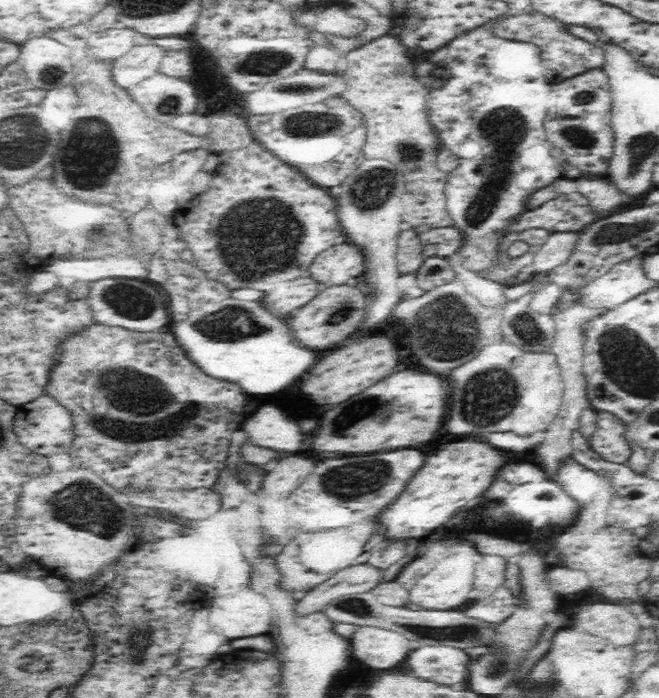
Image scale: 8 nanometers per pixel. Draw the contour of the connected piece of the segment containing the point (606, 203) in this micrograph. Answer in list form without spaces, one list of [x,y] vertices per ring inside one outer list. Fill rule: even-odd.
[[[596,178],[596,180],[578,180],[576,184],[578,184],[578,192],[584,194],[584,196],[588,196],[592,200],[593,208],[597,208],[597,210],[624,204],[630,198],[625,192],[622,194],[608,180],[600,180],[600,178]]]

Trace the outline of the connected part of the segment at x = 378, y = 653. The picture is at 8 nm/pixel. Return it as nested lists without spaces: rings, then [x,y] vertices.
[[[359,627],[358,632],[351,637],[355,655],[376,670],[390,670],[394,666],[404,668],[413,646],[410,639],[386,627]]]

